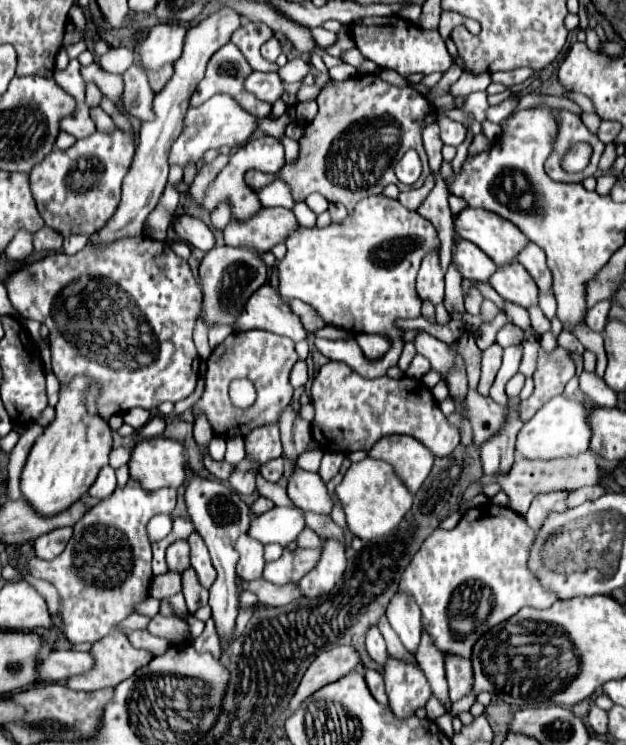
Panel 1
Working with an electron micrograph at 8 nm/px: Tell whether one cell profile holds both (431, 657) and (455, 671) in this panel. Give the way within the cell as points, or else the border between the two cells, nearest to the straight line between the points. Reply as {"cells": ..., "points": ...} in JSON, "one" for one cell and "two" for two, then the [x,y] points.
{"cells":"two","points":[[445,653],[445,673],[449,684],[449,697],[451,703]]}

